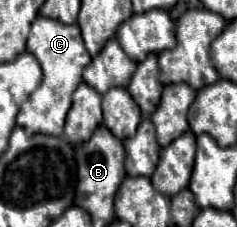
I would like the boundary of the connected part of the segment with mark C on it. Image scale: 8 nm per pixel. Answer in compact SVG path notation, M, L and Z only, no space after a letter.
M38 16L32 24L30 38L26 50L36 56L42 66L44 78L40 88L22 104L16 124L22 126L28 134L46 134L46 136L62 136L66 114L70 110L70 96L76 86L82 82L82 70L90 64L90 54L82 42L80 28L76 24L62 24L52 18Z

